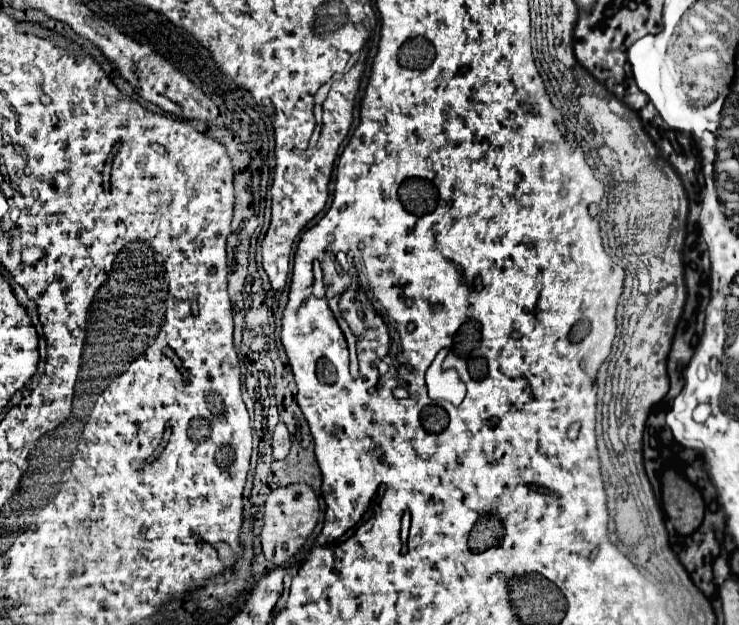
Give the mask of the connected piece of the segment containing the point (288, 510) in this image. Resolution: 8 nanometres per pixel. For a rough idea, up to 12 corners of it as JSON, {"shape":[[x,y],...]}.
{"shape":[[305,483],[273,489],[261,545],[283,567],[307,541],[319,503]]}

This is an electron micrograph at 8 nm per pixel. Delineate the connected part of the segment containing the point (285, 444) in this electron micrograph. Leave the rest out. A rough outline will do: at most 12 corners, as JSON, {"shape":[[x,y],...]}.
{"shape":[[279,423],[273,433],[273,449],[291,449],[287,427]]}

